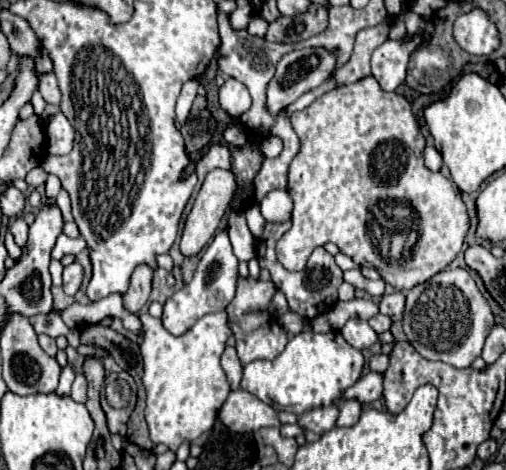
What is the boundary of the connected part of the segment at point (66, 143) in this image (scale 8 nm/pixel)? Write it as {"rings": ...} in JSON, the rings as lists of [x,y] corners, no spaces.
{"rings":[[[58,112],[48,124],[46,124],[46,146],[48,146],[48,154],[68,154],[72,150],[74,144],[74,128],[70,126],[70,122],[66,120],[66,116],[62,112]]]}

